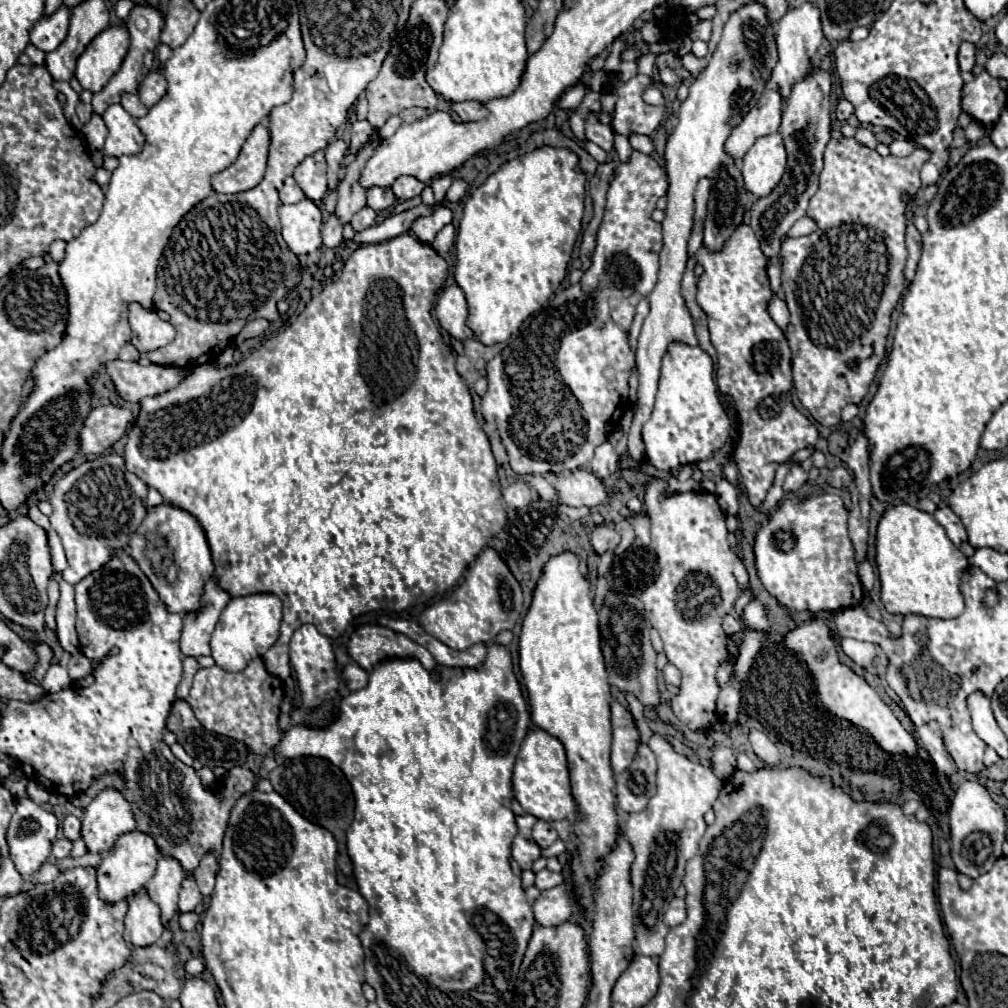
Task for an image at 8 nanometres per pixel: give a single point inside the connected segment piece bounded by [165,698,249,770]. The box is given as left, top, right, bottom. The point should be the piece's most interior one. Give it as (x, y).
(216, 750)

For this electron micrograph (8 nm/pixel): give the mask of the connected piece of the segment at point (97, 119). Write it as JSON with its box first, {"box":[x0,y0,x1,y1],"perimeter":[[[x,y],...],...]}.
{"box":[83,112,107,150],"perimeter":[[[93,112],[91,120],[83,126],[83,136],[85,136],[85,142],[91,150],[101,150],[103,148],[103,142],[107,138],[107,126],[105,126],[105,122],[99,114]]]}

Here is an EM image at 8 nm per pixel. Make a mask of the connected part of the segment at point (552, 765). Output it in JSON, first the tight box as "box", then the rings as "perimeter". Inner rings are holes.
{"box":[511,730,577,822],"perimeter":[[[533,730],[525,736],[513,768],[511,786],[513,786],[513,796],[517,798],[521,808],[539,820],[547,820],[547,822],[563,820],[577,808],[571,796],[565,748],[557,738],[549,736],[543,730]]]}

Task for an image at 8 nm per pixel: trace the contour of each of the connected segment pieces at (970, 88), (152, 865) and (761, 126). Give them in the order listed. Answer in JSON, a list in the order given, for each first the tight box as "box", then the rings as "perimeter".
[{"box":[963,72,1007,126],"perimeter":[[[981,72],[973,82],[963,88],[963,110],[969,112],[983,126],[991,126],[999,120],[1007,102],[1007,94],[1001,90],[999,82]]]},{"box":[97,830,161,902],"perimeter":[[[133,830],[133,832],[119,836],[119,840],[115,842],[115,848],[111,848],[111,852],[107,852],[107,856],[103,856],[103,860],[97,868],[99,896],[105,902],[117,902],[121,898],[133,896],[155,874],[159,858],[161,858],[161,852],[155,844],[155,840],[151,840],[151,834]]]},{"box":[725,88,783,162],"perimeter":[[[767,88],[757,106],[751,108],[745,120],[731,132],[725,144],[727,152],[739,162],[759,136],[767,136],[779,130],[781,114],[783,114],[783,100],[779,96],[779,88]]]}]

